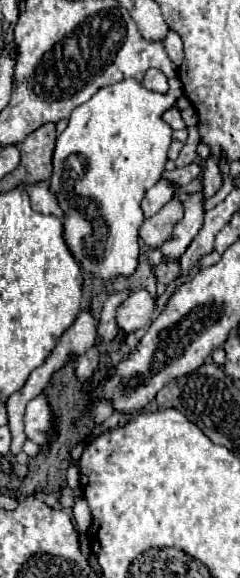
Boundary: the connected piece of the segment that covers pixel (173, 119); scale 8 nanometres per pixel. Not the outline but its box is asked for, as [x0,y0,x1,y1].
[163,106,185,130]

